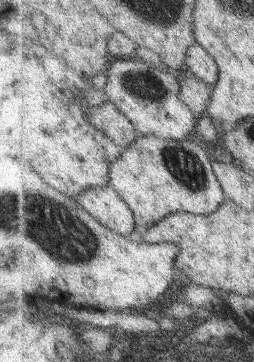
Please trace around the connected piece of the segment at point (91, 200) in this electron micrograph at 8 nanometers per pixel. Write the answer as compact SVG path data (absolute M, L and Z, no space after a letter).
M113 186L85 189L79 196L79 202L93 218L107 228L113 228L113 232L127 237L135 230L133 211Z

